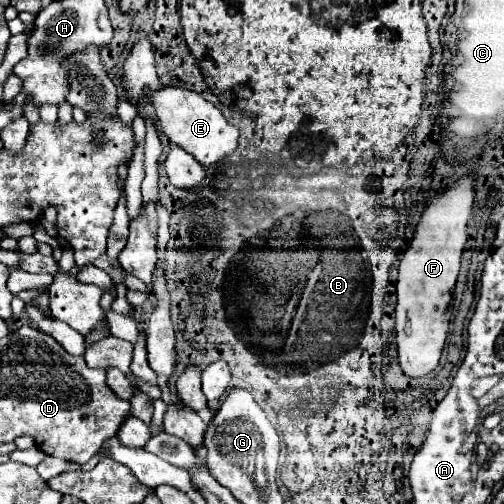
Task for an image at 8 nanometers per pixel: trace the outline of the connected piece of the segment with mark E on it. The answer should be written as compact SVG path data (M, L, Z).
M161 86L159 90L145 92L145 94L147 94L147 100L153 104L161 130L169 138L169 142L193 154L195 160L201 162L203 166L215 164L225 154L231 154L235 150L239 130L231 126L225 120L225 116L211 102L201 98L197 92L181 86Z

